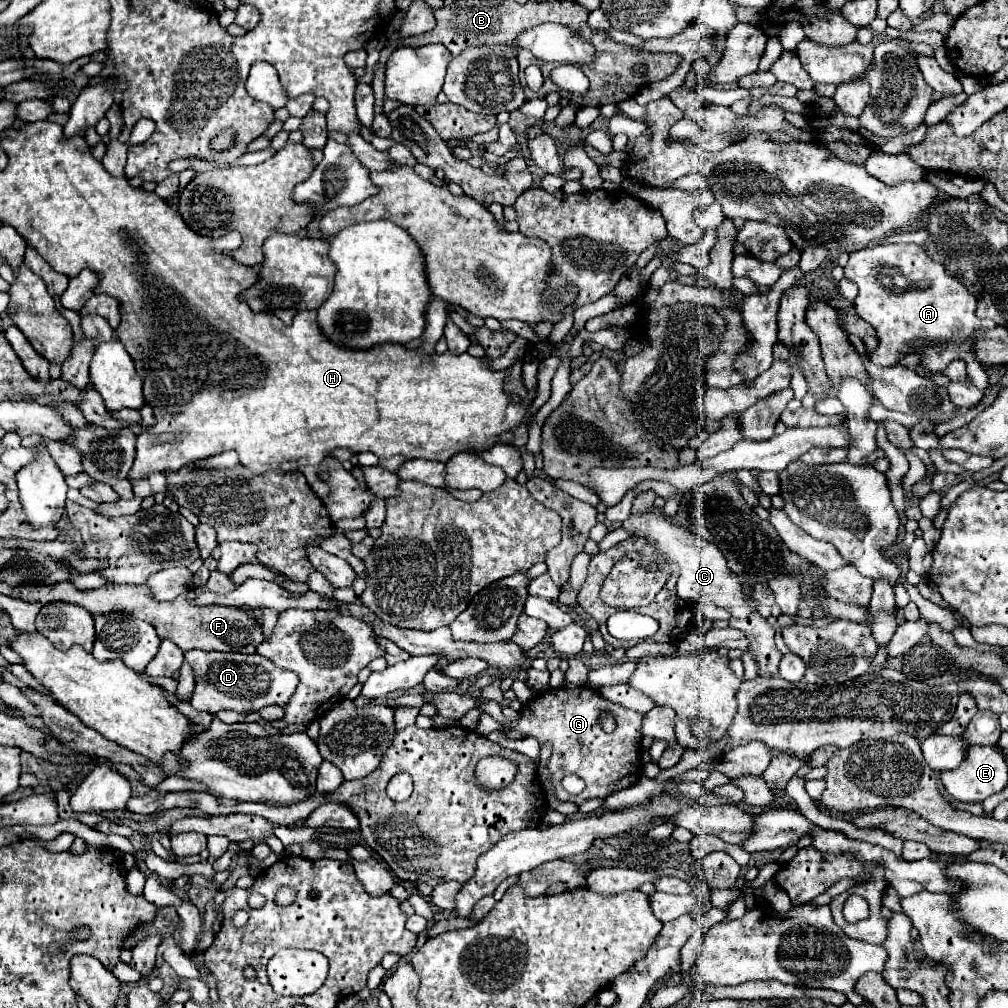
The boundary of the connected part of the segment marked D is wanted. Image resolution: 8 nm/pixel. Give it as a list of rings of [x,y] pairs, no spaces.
[[[191,650],[185,652],[185,662],[191,664],[195,672],[195,690],[191,698],[191,706],[195,710],[205,712],[219,712],[219,710],[235,710],[239,714],[251,710],[259,712],[265,706],[277,704],[285,706],[289,698],[293,696],[293,690],[297,688],[297,676],[293,672],[277,668],[267,658],[247,656],[247,654],[235,654],[235,652],[203,652],[203,650]]]

